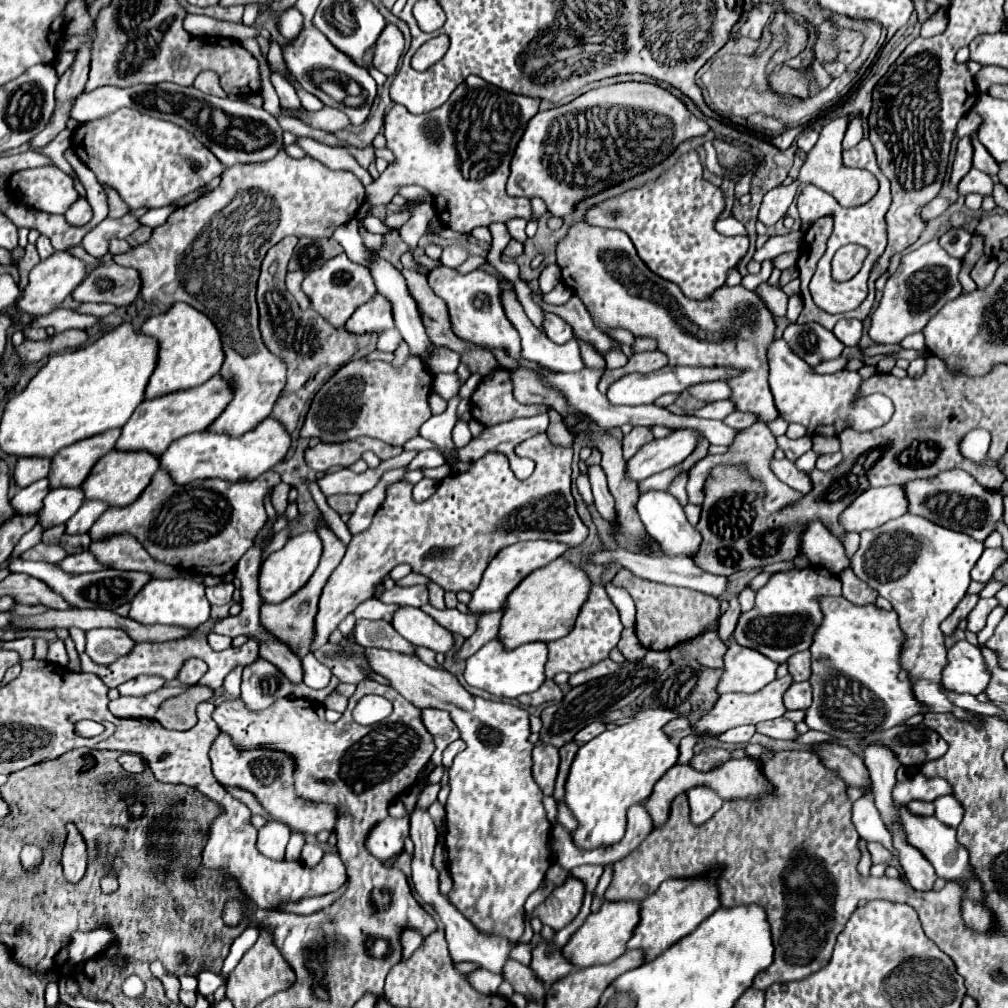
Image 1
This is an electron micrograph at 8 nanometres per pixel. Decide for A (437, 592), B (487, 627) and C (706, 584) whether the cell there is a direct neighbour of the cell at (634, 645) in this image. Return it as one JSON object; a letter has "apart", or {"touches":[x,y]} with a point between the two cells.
{"A":"apart","B":"apart","C":"apart"}

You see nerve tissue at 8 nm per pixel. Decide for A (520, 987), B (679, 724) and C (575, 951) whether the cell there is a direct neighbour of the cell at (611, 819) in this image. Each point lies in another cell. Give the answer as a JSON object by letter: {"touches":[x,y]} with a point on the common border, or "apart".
{"A":"apart","B":{"touches":[666,732]},"C":"apart"}

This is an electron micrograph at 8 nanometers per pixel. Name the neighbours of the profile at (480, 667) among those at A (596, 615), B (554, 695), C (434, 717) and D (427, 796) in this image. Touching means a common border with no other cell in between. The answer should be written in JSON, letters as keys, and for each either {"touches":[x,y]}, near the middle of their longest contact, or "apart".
{"A":{"touches":[546,660]},"B":{"touches":[532,691]},"C":"apart","D":"apart"}

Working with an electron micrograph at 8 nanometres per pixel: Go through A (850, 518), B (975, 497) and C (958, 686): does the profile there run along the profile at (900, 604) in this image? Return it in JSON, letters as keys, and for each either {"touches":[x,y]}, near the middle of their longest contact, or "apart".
{"A":{"touches":[884,523]},"B":{"touches":[945,527]},"C":{"touches":[943,671]}}

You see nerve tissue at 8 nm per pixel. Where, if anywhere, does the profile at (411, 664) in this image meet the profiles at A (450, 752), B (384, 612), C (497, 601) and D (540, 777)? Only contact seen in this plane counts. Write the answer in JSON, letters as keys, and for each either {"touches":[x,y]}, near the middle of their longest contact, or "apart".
{"A":{"touches":[458,753]},"B":"apart","C":"apart","D":{"touches":[532,772]}}

